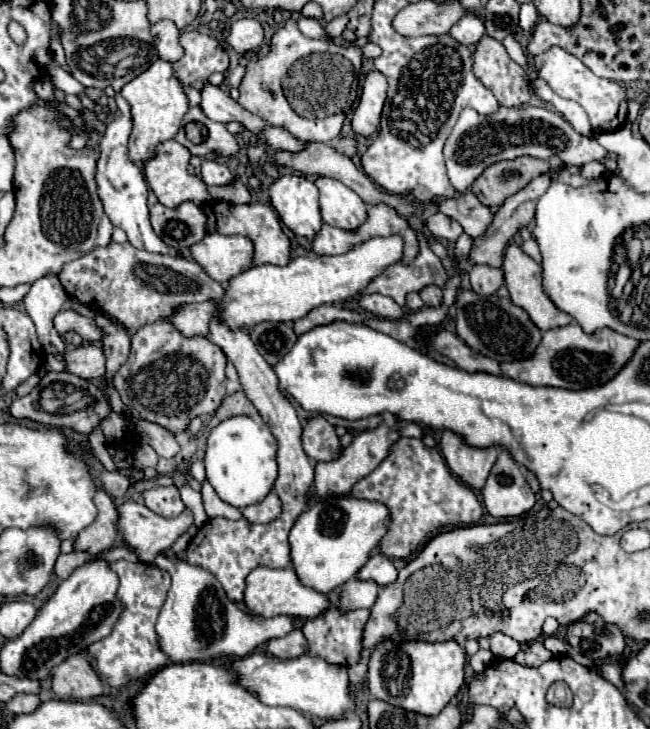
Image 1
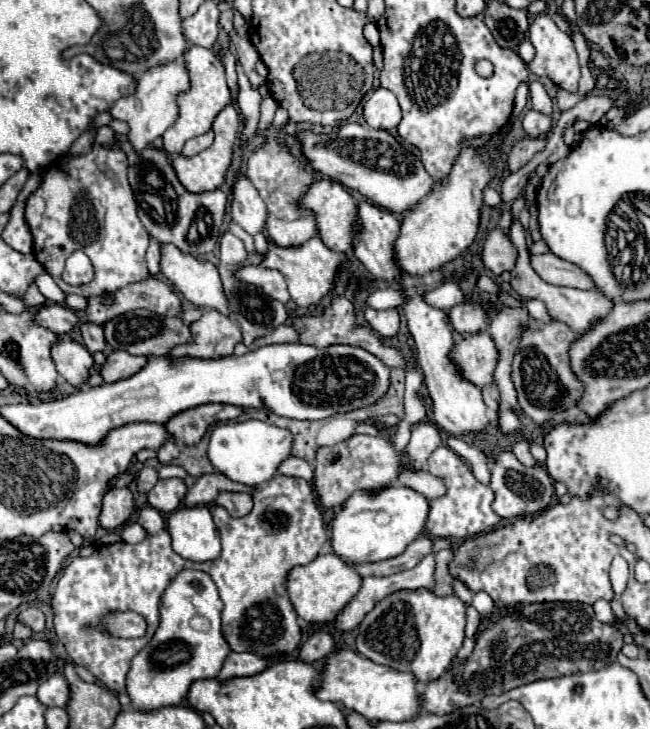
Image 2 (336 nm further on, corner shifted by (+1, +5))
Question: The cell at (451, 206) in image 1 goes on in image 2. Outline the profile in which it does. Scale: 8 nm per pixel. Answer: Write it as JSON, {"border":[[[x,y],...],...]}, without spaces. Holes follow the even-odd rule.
{"border":[[[551,251],[541,253],[541,255],[531,255],[529,257],[531,267],[535,269],[535,273],[551,283],[551,285],[561,285],[561,287],[577,287],[577,289],[595,289],[593,281],[589,279],[589,275],[585,275],[579,267],[575,267],[573,263],[567,263],[563,259],[559,259],[557,255],[553,255]]]}

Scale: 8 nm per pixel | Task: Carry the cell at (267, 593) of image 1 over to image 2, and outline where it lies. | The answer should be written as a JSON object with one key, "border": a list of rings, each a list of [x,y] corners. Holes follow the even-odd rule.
{"border":[[[319,555],[309,565],[297,565],[287,575],[287,591],[297,615],[309,623],[333,621],[335,615],[357,595],[361,587],[361,575],[355,573],[343,559],[337,555]]]}

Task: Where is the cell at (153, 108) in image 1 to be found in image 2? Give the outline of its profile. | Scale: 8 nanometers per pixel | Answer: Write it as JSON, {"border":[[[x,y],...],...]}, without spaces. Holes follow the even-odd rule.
{"border":[[[191,45],[185,55],[183,55],[183,63],[185,63],[185,69],[189,71],[189,89],[187,91],[181,91],[177,95],[177,105],[179,105],[179,117],[177,121],[163,133],[163,149],[169,153],[169,155],[179,155],[185,141],[191,139],[191,137],[197,137],[197,135],[203,135],[205,131],[209,131],[215,115],[229,103],[231,99],[231,93],[229,93],[229,87],[225,83],[225,69],[223,69],[223,63],[215,59],[213,51],[211,49],[205,49],[205,47],[197,47],[197,45]]]}

